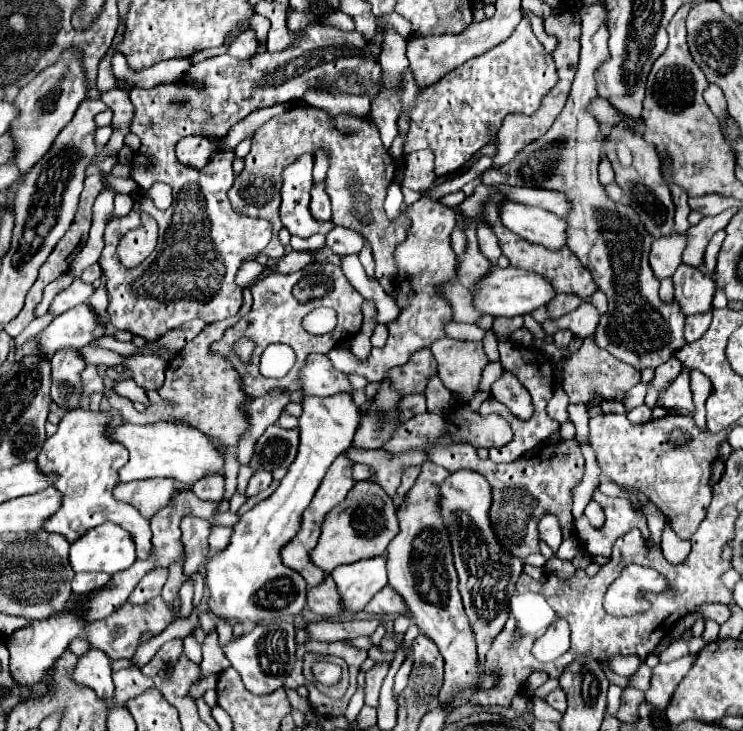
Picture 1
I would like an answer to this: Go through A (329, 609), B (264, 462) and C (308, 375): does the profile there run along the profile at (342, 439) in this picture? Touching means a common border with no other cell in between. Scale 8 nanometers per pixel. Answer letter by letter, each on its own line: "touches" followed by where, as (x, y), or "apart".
A: touches (306, 599)
B: touches (297, 448)
C: touches (326, 396)

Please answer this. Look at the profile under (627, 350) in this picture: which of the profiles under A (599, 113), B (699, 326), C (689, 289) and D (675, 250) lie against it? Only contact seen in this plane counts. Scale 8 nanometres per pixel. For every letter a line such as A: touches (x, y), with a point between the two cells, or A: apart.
A: touches (591, 114)
B: touches (683, 330)
C: touches (680, 306)
D: touches (650, 265)

